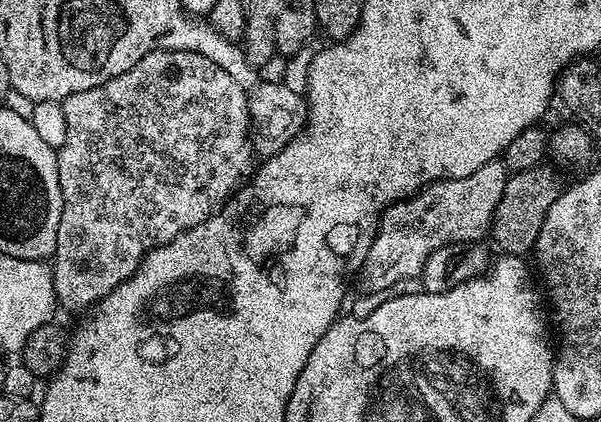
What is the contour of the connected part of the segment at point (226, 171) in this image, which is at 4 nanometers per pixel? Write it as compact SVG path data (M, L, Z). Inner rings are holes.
M157 49L148 55L144 55L144 59L140 59L140 63L136 63L136 67L132 67L132 71L124 71L124 75L116 75L112 79L108 79L104 83L100 83L100 87L88 87L88 91L76 91L72 95L68 95L61 101L61 107L64 111L64 123L68 123L68 135L66 142L62 144L62 148L57 150L58 155L58 174L60 175L60 195L62 196L62 210L60 211L60 231L56 231L56 251L52 258L52 268L54 270L54 294L58 297L58 305L66 309L86 309L98 304L109 295L113 289L120 283L124 283L130 276L138 270L138 265L142 262L142 258L150 253L156 247L166 245L172 239L176 239L176 235L180 235L185 229L196 227L204 219L208 219L211 213L215 212L219 207L226 204L243 184L250 180L256 168L256 154L254 146L251 144L252 124L250 119L250 98L247 90L240 87L240 83L236 83L236 79L232 79L232 75L228 75L228 71L224 71L224 67L216 67L216 63L212 63L212 59L204 59L204 55L193 53L192 51L168 51L167 49Z

